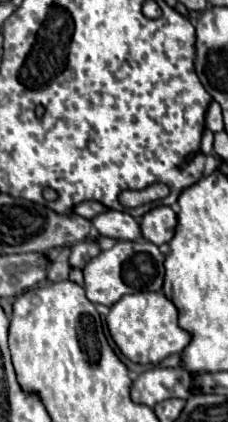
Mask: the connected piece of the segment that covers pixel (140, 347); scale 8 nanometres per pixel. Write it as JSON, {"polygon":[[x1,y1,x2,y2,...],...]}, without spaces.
{"polygon":[[162,291,134,293,134,295,122,297,110,307,106,323,122,355,140,365,148,365,148,363,158,365,164,357,180,353,190,343,190,335,178,327,178,311,174,303,166,299]]}

